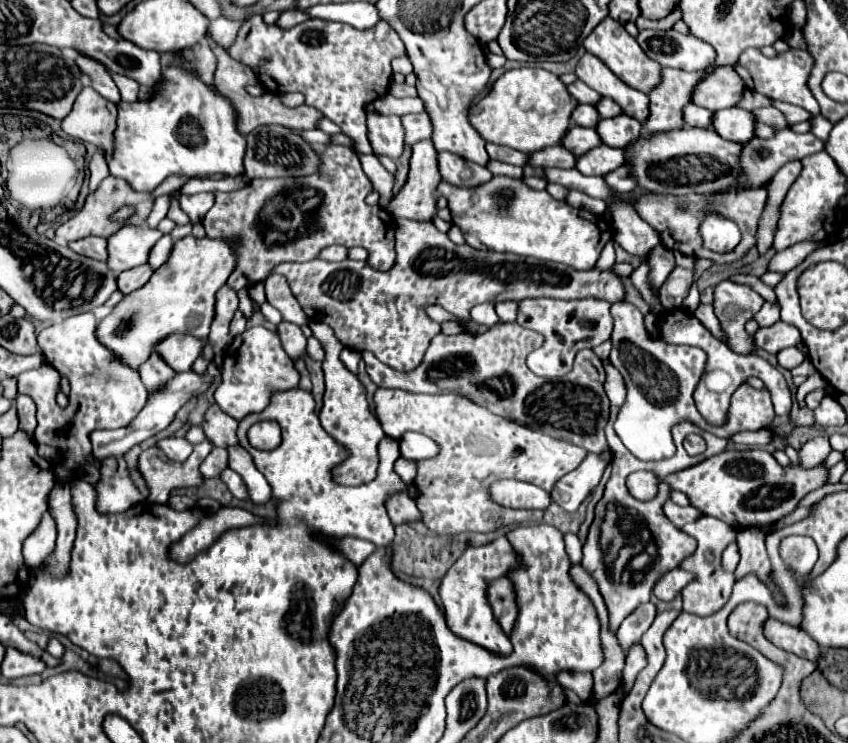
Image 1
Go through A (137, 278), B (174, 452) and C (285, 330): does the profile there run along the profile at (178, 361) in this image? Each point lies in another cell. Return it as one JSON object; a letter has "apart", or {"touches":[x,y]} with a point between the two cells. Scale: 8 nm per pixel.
{"A":"apart","B":"apart","C":"apart"}

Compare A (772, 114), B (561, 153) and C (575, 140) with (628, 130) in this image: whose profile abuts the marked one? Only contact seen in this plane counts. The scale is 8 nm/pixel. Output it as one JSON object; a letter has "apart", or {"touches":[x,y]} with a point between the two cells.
{"A":"apart","B":"apart","C":{"touches":[599,134]}}

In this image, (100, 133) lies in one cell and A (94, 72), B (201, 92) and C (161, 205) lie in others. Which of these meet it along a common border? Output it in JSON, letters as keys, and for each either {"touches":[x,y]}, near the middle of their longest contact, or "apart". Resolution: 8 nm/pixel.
{"A":{"touches":[101,94]},"B":{"touches":[114,130]},"C":"apart"}

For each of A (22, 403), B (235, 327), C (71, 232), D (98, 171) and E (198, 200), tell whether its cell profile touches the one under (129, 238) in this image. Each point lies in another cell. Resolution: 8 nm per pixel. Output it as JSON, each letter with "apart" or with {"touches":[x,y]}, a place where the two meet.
{"A":"apart","B":"apart","C":{"touches":[134,224]},"D":"apart","E":"apart"}

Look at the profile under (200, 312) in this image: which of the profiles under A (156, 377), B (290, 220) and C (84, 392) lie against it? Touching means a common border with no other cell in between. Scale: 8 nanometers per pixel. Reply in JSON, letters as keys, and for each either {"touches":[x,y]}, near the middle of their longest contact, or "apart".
{"A":{"touches":[145,361]},"B":{"touches":[235,265]},"C":{"touches":[110,350]}}

